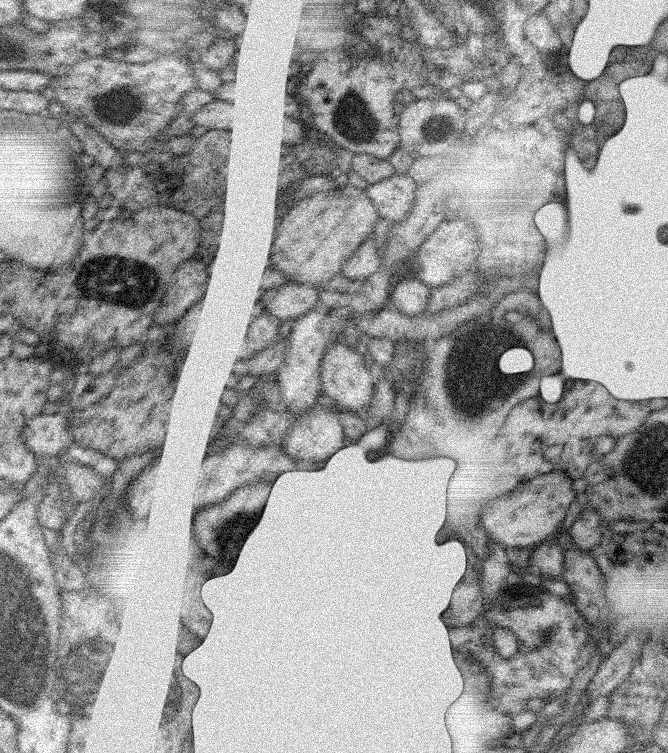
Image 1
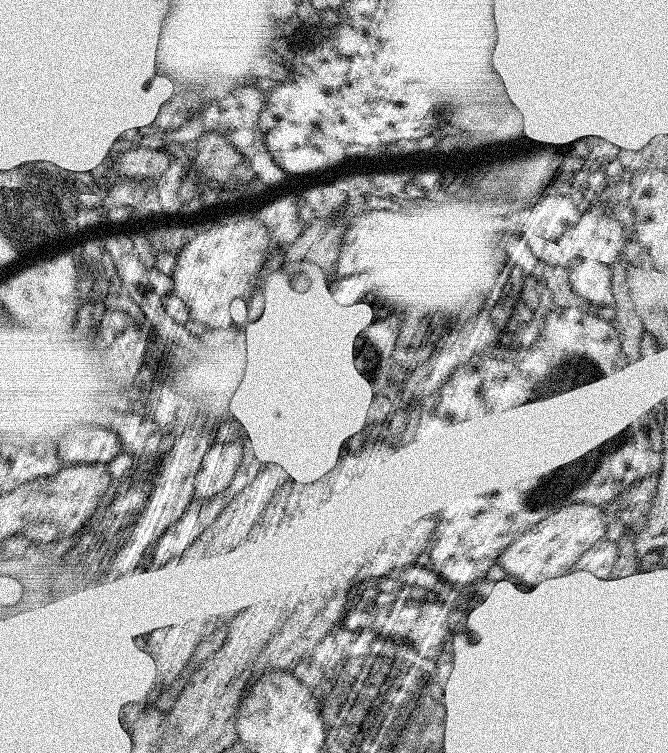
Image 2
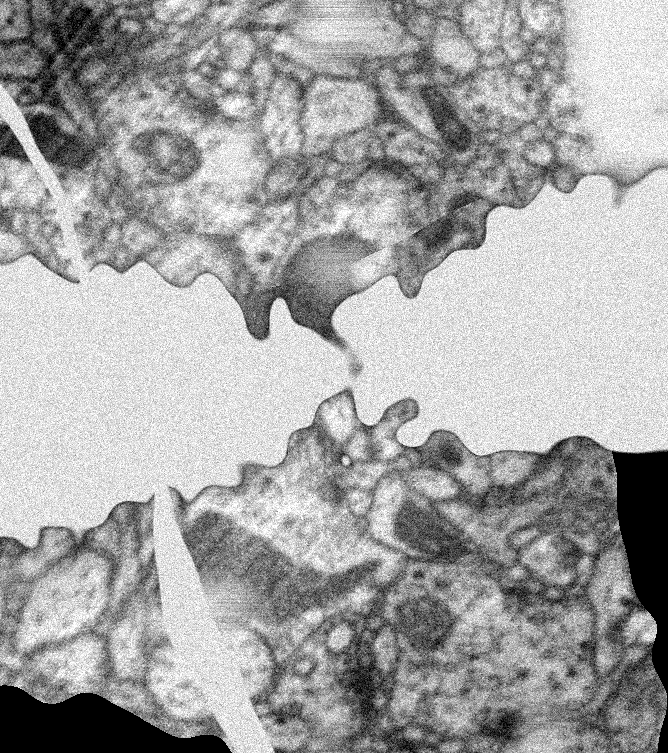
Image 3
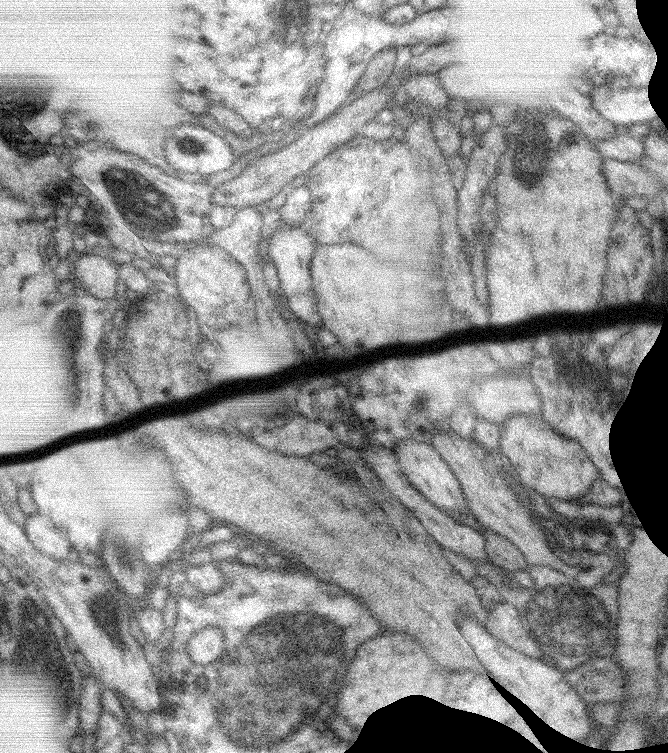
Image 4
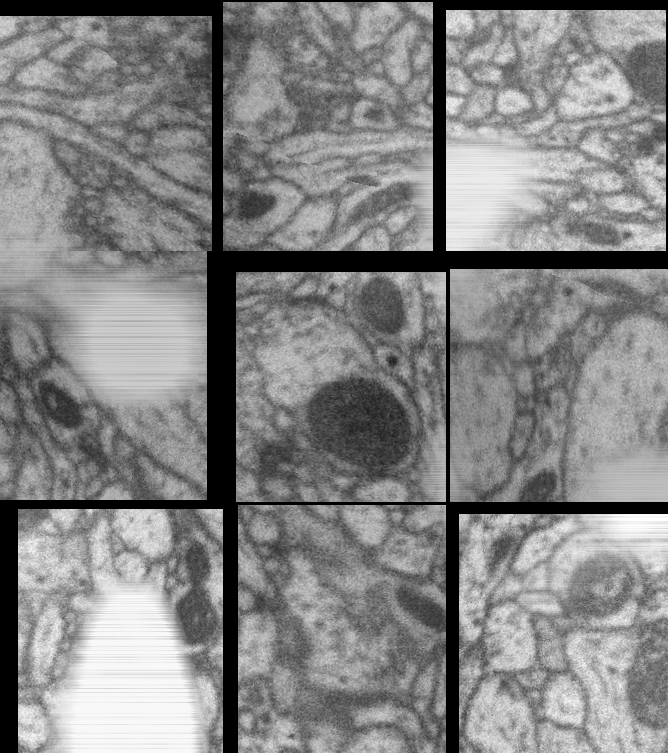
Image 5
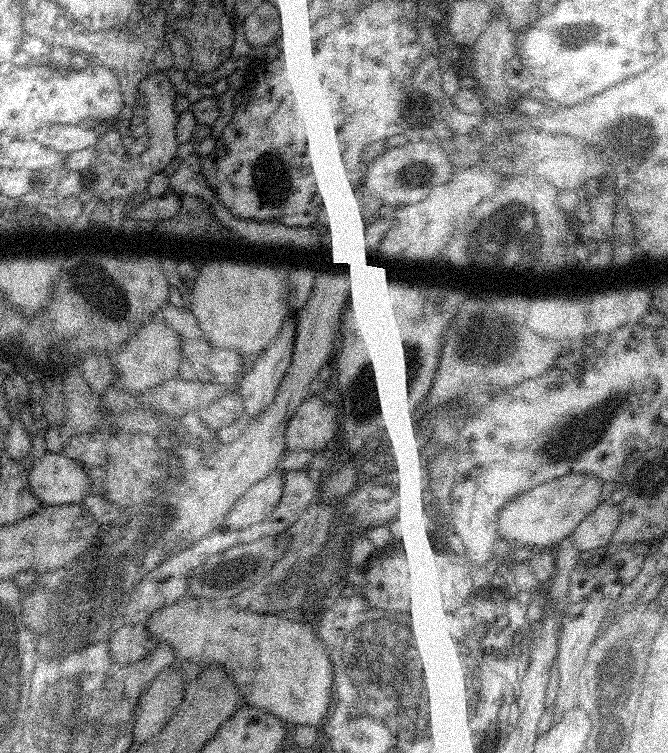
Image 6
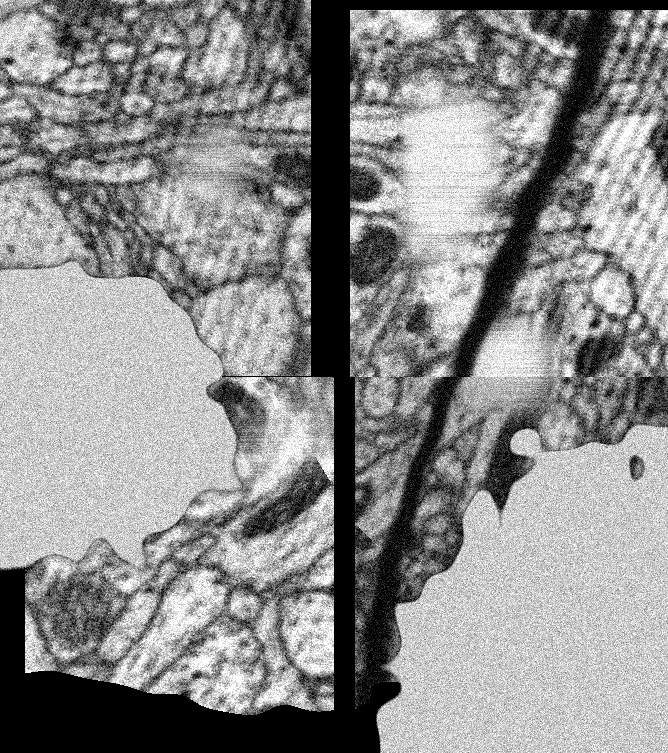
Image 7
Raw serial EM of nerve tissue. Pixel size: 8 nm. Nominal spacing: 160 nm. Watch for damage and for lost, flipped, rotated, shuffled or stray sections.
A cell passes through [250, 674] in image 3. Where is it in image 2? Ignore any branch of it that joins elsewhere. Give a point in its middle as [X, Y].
[277, 721]

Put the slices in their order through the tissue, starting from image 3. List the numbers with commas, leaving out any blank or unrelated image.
3, 5, 7, 4, 2, 6, 1

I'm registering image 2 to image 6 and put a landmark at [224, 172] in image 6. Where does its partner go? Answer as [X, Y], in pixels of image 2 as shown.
[272, 126]

